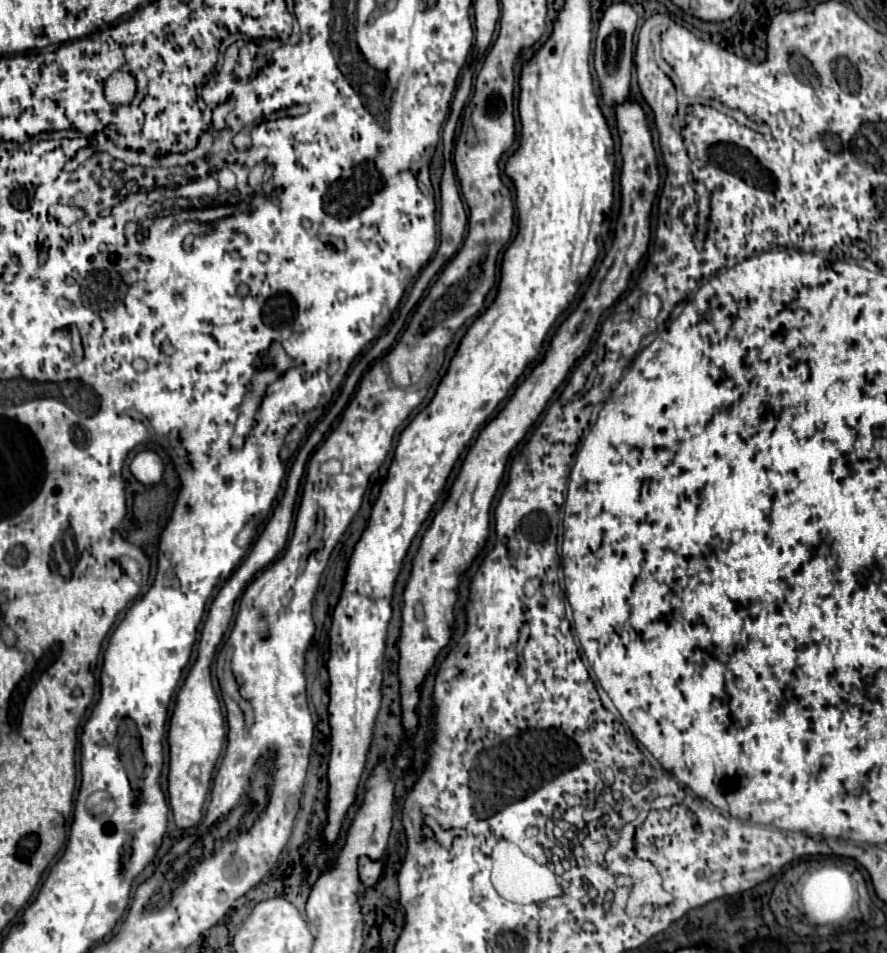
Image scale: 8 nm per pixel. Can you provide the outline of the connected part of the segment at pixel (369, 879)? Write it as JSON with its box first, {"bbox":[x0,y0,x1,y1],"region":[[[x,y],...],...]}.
{"bbox":[359,857,385,887],"region":[[[361,857],[361,861],[359,861],[359,877],[361,877],[361,883],[365,887],[375,887],[375,883],[381,879],[383,871],[385,871],[383,861],[373,861],[369,857]]]}

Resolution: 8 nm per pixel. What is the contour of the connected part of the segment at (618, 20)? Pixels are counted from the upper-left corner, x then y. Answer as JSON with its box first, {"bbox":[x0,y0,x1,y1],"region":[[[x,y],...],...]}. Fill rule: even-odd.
{"bbox":[595,1,637,105],"region":[[[627,1],[613,3],[599,21],[599,31],[595,39],[595,71],[603,87],[603,97],[607,105],[623,103],[629,97],[629,79],[633,69],[633,33],[637,27],[637,13]]]}

